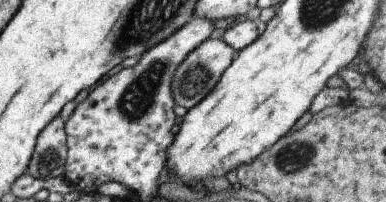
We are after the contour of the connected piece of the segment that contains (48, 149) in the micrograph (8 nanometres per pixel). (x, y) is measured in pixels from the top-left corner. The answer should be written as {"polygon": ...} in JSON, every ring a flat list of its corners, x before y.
{"polygon":[[57,115,39,134,35,154,26,172,38,179,47,180,63,176,67,160,66,130,61,115]]}

